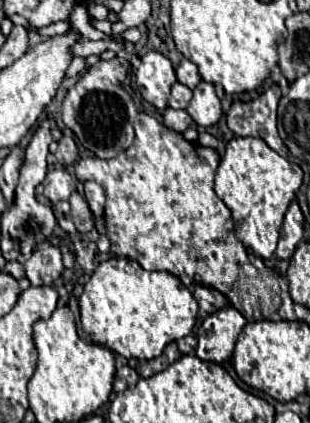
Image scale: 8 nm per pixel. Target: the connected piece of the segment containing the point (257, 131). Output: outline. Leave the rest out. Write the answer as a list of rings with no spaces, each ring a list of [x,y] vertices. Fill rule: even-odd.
[[[272,86],[252,102],[234,102],[226,114],[228,128],[236,136],[262,138],[272,150],[280,152],[284,142],[276,128],[276,108],[280,100],[280,88]]]

